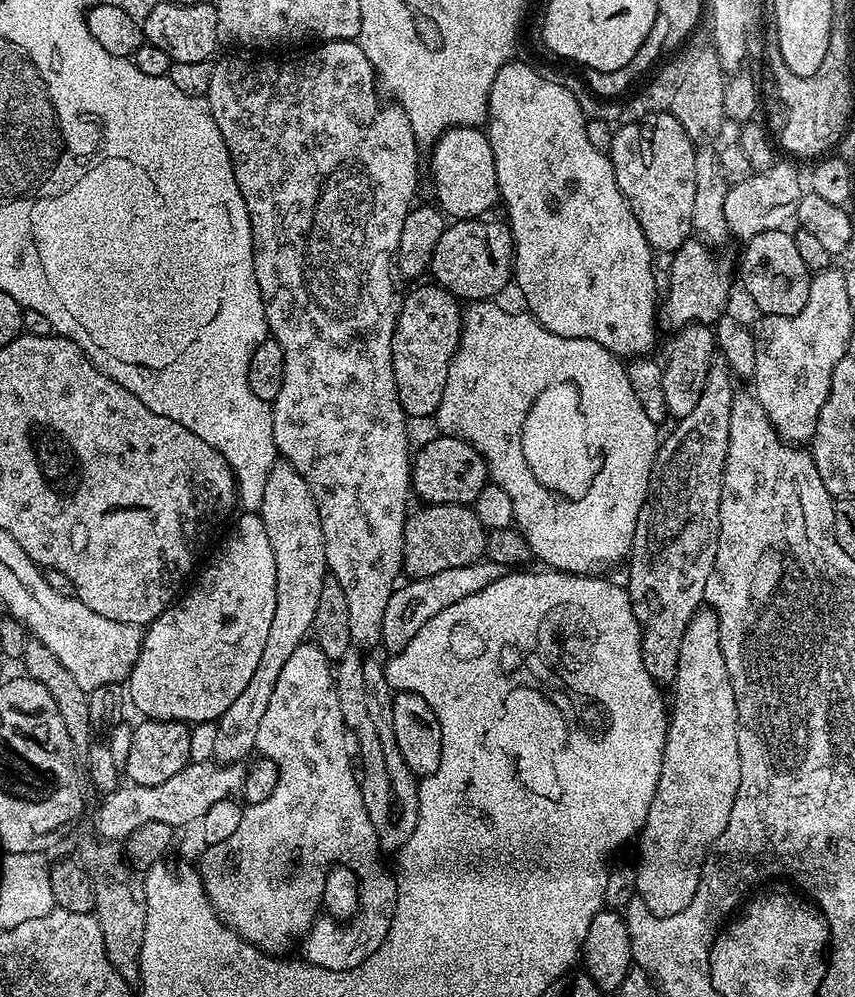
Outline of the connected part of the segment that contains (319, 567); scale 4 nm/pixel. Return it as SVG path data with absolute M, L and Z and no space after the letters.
M277 458L270 466L270 478L266 478L266 490L262 490L262 506L258 510L266 526L266 538L270 538L270 550L274 550L276 593L274 594L274 618L270 621L270 634L266 646L262 646L262 659L258 670L250 677L246 690L234 698L234 703L215 721L216 737L212 760L222 764L237 764L253 755L258 725L266 715L270 694L274 694L274 682L290 654L309 639L314 613L318 610L318 597L324 581L329 579L326 558L326 538L322 534L322 518L318 518L318 506L306 478L294 470L290 461Z

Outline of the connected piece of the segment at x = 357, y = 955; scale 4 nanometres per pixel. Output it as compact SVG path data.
M376 848L351 853L350 865L356 872L357 881L360 884L359 912L347 922L331 918L317 919L309 927L302 940L302 948L304 944L303 959L307 963L335 972L350 970L354 966L366 962L366 958L370 958L370 954L374 954L374 950L378 950L378 946L382 946L382 942L390 930L390 922L394 922L398 890L395 875L389 869L388 872L384 869L384 864L380 861L381 849Z

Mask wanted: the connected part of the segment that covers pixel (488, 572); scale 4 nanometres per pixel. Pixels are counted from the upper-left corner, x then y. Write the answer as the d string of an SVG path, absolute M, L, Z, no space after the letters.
M487 558L474 562L470 566L454 566L454 570L441 570L439 574L430 574L430 578L409 579L408 584L401 583L393 592L390 602L386 602L386 614L382 614L382 632L380 639L389 653L395 654L402 649L434 618L434 614L442 614L446 606L454 606L454 602L462 602L470 594L478 594L478 590L486 590L490 582L498 582L498 578L506 575L505 565Z

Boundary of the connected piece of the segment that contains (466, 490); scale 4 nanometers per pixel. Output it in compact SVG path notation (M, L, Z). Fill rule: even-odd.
M436 434L436 437L412 461L412 492L420 495L425 505L475 505L478 494L490 482L488 462L475 446L456 436Z

